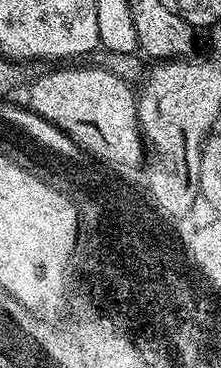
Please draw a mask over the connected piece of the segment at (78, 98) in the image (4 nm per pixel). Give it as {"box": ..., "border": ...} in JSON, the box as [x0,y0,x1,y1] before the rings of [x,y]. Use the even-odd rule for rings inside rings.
{"box":[28,69,143,164],"border":[[[57,69],[54,73],[45,73],[29,89],[28,108],[33,110],[54,128],[60,129],[76,145],[93,149],[101,156],[109,157],[112,161],[122,161],[133,164],[137,161],[140,149],[138,146],[143,141],[141,125],[137,122],[137,102],[135,93],[130,84],[115,75],[110,69]]]}

